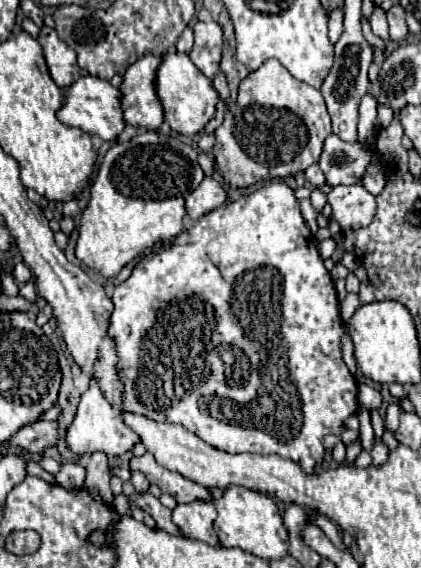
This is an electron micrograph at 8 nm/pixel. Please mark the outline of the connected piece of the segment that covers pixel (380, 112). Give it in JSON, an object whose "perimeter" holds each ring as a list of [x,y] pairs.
{"perimeter":[[[379,104],[377,106],[377,118],[380,128],[386,128],[394,118],[395,112],[392,108]]]}

